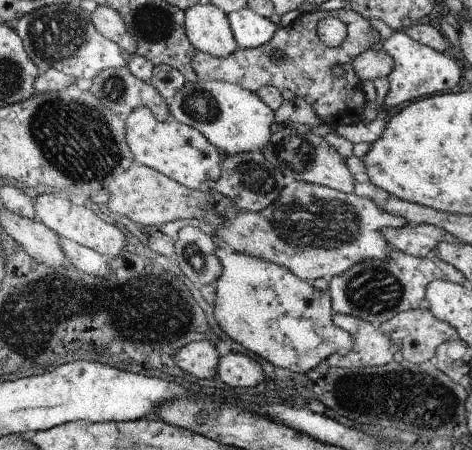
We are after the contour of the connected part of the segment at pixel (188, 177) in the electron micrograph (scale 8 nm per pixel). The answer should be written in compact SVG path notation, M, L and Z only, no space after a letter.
M139 107L124 119L127 123L127 142L137 165L155 169L193 190L198 190L202 181L220 179L223 155L197 129L176 119L166 122L156 119L149 107Z

